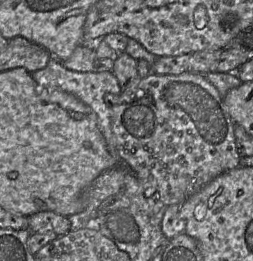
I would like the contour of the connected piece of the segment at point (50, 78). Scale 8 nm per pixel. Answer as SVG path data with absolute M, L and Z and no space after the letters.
M52 57L46 67L32 72L31 76L38 85L70 93L88 105L97 115L98 127L105 139L110 154L114 158L119 158L115 147L115 137L112 132L110 107L104 100L104 96L108 93L114 95L121 93L120 85L113 72L77 72L67 69L62 64L62 61Z

